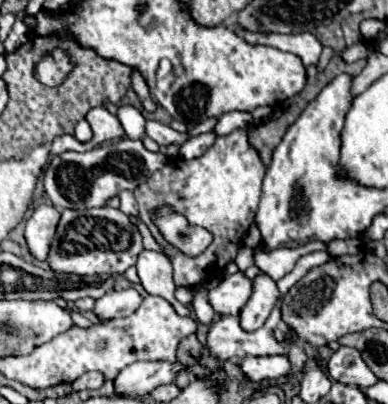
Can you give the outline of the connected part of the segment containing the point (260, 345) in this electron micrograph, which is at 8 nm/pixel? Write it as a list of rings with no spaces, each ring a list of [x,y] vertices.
[[[274,307],[262,329],[246,333],[242,331],[238,317],[224,315],[210,327],[206,347],[218,359],[242,359],[248,355],[286,355],[286,349],[274,337],[278,321],[278,307]]]

